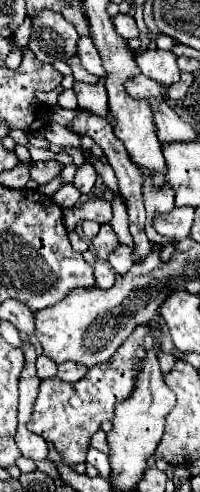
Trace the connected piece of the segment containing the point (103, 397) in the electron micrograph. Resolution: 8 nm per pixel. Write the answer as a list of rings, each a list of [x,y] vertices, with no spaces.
[[[139,324],[133,330],[133,334],[119,346],[119,352],[111,356],[109,362],[89,368],[87,374],[75,384],[67,384],[59,378],[41,380],[39,396],[33,404],[33,412],[27,422],[27,430],[49,440],[59,452],[61,460],[65,460],[71,466],[85,462],[89,440],[91,440],[91,448],[97,448],[109,454],[107,434],[99,428],[105,420],[113,420],[115,406],[133,394],[137,374],[141,372],[143,360],[145,360],[143,340],[145,336],[149,336],[149,332],[151,332],[149,324]]]

